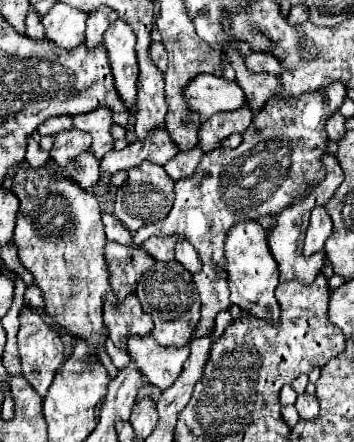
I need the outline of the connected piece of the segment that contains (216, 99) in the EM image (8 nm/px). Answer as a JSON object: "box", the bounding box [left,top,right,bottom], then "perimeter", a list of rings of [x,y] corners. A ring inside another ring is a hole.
{"box":[186,73,244,119],"perimeter":[[[200,73],[194,77],[186,89],[186,107],[202,113],[204,119],[210,119],[218,111],[236,111],[244,105],[244,93],[238,83],[228,83],[222,77],[210,73]]]}

